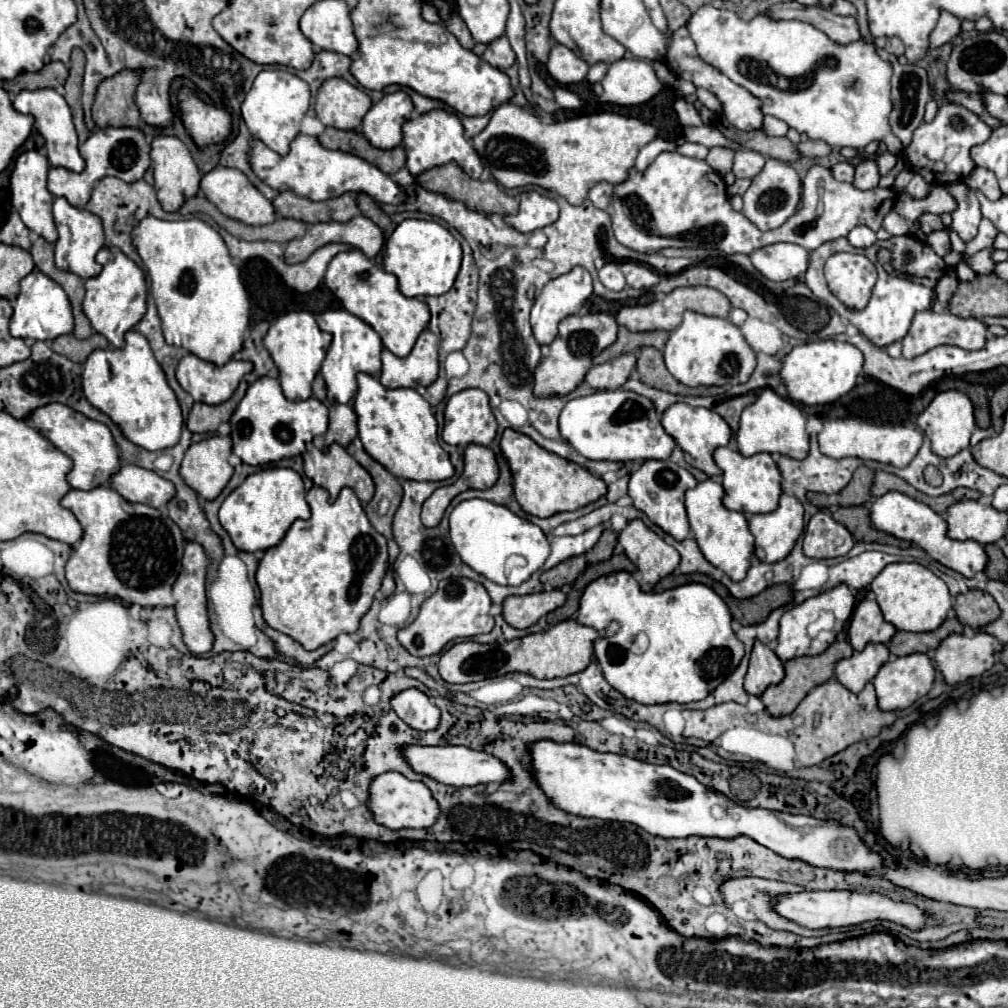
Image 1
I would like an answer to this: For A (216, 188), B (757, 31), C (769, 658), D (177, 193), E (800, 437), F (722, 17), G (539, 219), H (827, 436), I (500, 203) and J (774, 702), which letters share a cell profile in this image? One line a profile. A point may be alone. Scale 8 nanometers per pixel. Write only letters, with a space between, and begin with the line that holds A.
A
B F
C
D
E
G
H
I
J

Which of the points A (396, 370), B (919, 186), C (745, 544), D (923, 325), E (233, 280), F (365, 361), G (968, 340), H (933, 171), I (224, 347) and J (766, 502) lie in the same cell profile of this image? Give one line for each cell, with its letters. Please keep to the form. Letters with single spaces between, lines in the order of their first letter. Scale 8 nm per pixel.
A
B
C
D G
E I
F
H
J

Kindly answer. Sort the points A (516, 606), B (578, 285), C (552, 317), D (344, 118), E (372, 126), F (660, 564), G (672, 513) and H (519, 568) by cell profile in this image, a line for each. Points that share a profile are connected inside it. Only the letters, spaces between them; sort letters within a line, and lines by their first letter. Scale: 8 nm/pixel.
A
B C
D
E
F
G
H

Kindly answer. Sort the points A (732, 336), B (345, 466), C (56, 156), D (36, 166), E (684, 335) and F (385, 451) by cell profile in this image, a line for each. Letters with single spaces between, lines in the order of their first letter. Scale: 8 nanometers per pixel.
A E
B
C
D
F

